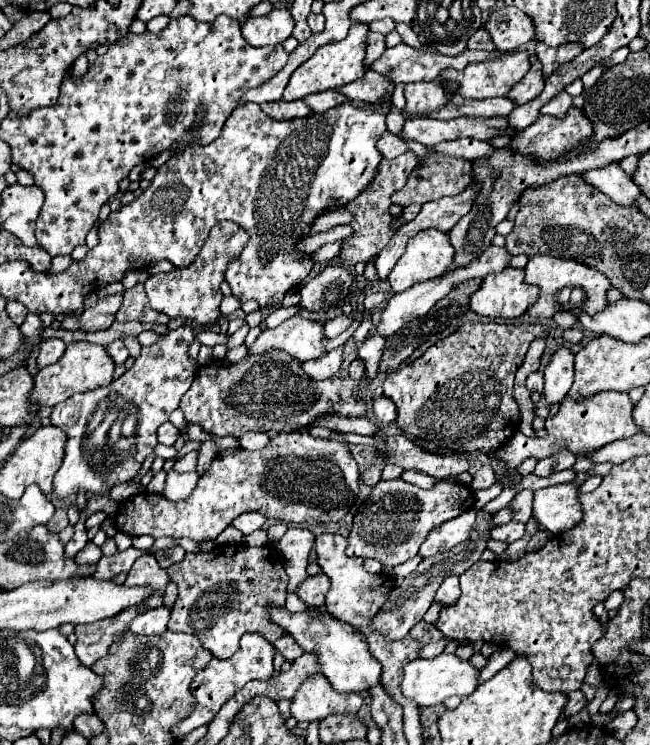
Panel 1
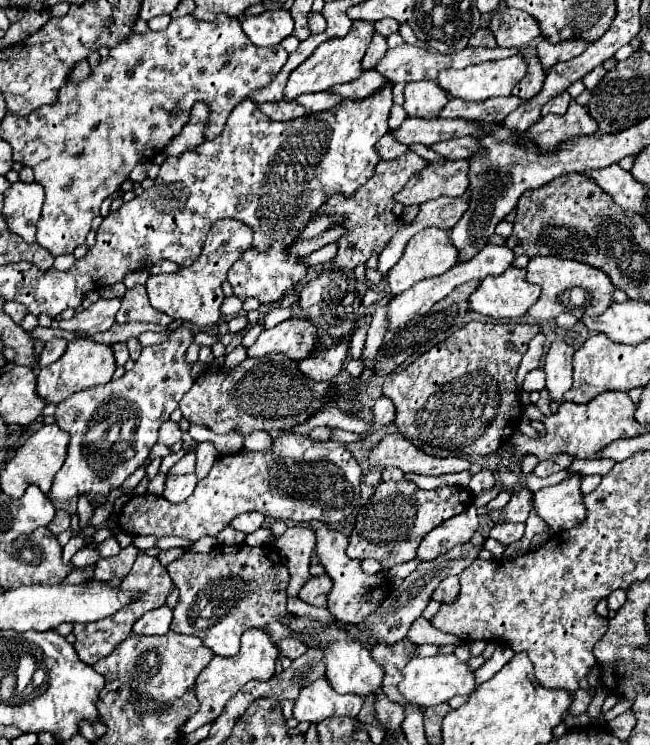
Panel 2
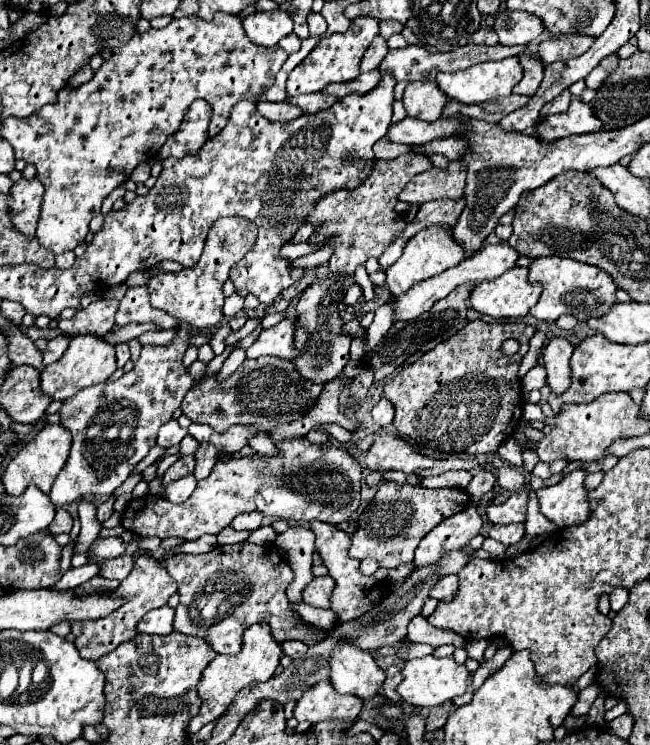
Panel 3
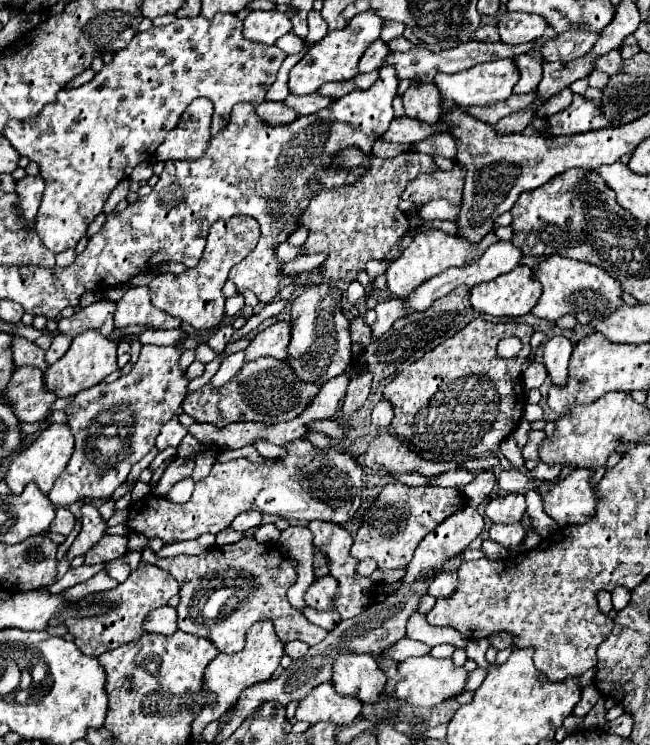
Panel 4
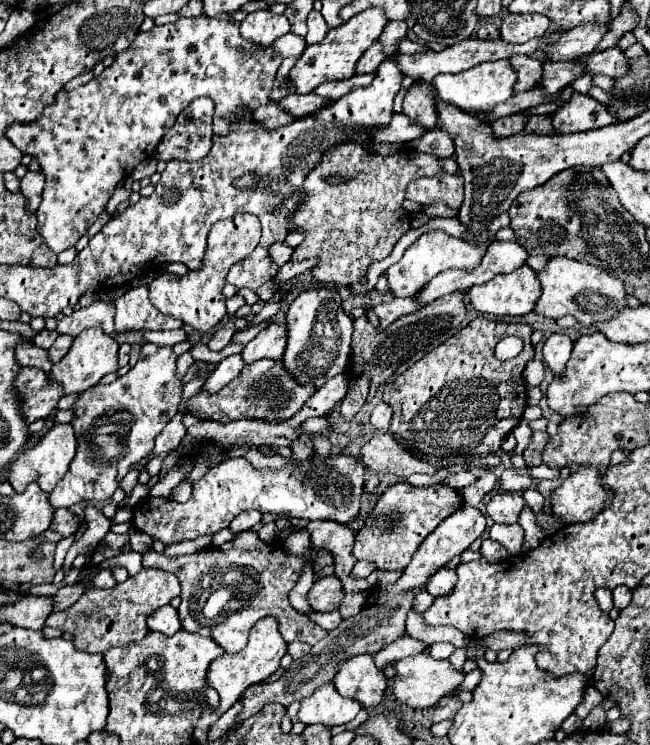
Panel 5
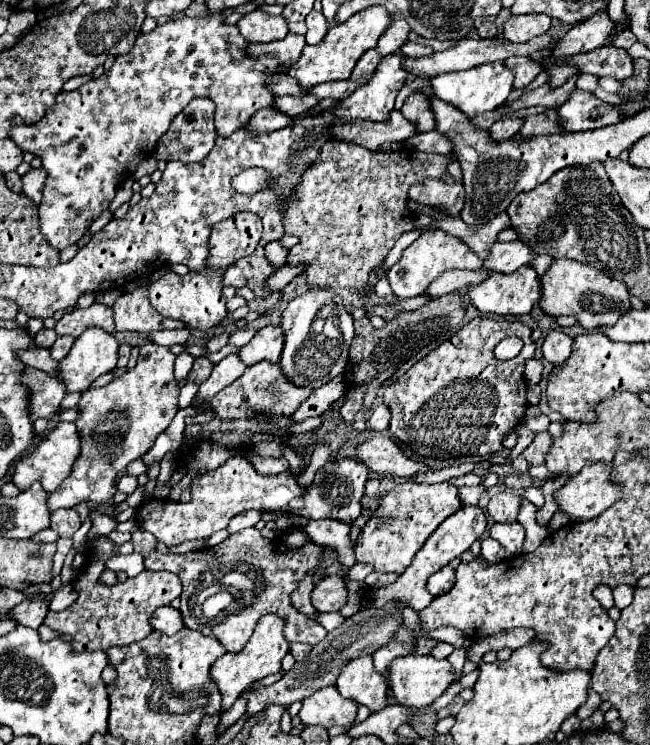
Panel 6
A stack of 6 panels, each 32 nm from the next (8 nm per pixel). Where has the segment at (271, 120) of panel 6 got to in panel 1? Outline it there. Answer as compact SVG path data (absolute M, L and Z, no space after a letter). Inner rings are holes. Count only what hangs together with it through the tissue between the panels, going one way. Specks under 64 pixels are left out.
M268 102L268 104L262 104L260 106L270 118L274 120L292 120L292 118L302 118L302 116L308 116L312 110L302 102Z

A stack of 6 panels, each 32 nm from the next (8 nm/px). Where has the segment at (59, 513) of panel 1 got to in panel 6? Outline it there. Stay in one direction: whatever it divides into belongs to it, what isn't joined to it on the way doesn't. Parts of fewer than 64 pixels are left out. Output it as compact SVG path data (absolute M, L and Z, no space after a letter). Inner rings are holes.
M72 508L70 510L56 510L56 512L52 512L50 528L54 532L58 532L60 536L70 538L80 528L80 518L78 518L76 510L72 510Z

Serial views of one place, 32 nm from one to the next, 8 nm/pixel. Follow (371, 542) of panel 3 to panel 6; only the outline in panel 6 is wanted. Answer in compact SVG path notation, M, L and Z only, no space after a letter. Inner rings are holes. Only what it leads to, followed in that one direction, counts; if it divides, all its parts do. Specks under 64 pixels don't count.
M404 482L394 486L380 498L378 508L368 518L356 540L356 560L372 564L378 572L396 572L402 574L414 554L420 550L424 540L458 508L462 506L458 498L458 488L442 482L442 484L414 484Z

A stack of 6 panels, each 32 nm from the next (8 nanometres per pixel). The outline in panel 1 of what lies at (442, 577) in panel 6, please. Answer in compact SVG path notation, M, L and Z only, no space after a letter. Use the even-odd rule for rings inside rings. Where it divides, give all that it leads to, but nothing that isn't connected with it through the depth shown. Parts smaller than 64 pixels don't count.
M450 576L442 582L442 586L436 592L436 602L440 602L442 606L452 606L456 600L460 598L460 586L458 586L458 578Z

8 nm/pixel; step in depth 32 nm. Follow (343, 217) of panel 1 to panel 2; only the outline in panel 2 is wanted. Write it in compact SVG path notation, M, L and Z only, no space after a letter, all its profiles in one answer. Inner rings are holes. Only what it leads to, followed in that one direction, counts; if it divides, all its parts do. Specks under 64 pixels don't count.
M321 216L314 219L314 221L310 221L304 230L300 232L298 235L297 240L305 240L311 239L315 236L318 236L326 229L331 227L333 223L341 223L345 218L343 216L333 216L333 217L326 217Z

